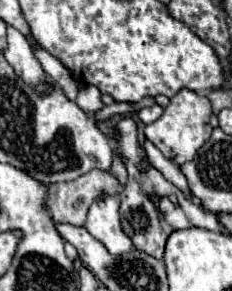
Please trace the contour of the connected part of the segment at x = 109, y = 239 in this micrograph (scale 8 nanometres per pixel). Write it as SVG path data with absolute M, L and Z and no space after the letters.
M104 194L88 210L88 220L86 220L86 230L100 240L110 254L124 254L132 248L130 238L124 234L120 226L120 202L118 196Z

